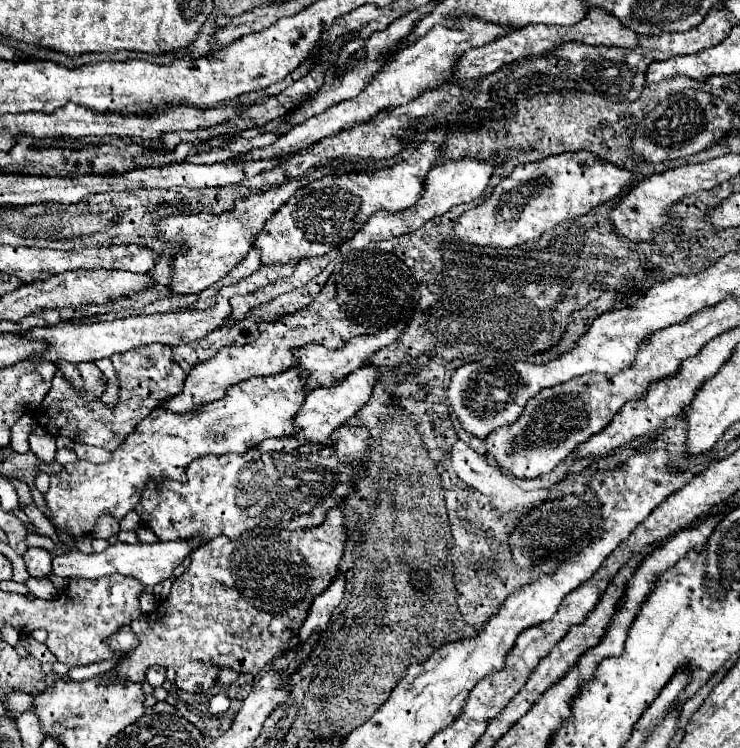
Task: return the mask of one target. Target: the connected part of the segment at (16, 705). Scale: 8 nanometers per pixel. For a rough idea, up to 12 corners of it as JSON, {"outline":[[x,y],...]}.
{"outline":[[29,694],[9,696],[9,710],[17,718],[33,708]]}

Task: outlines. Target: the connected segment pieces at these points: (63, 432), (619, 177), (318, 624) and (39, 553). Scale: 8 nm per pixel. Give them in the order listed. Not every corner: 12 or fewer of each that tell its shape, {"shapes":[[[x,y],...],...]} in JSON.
{"shapes":[[[167,344],[111,360],[115,406],[57,369],[37,408],[55,438],[113,452],[187,376]],[[587,150],[519,164],[453,230],[537,242],[615,200],[631,170]],[[345,578],[333,584],[307,612],[299,644],[325,628],[333,608],[343,598]],[[31,546],[23,558],[33,578],[51,574],[51,552]]]}

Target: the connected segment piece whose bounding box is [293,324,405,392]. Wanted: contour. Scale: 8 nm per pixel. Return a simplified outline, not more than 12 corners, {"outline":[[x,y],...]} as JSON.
{"outline":[[405,324],[355,336],[343,348],[293,348],[293,368],[307,372],[305,392],[335,384],[373,352]]}

